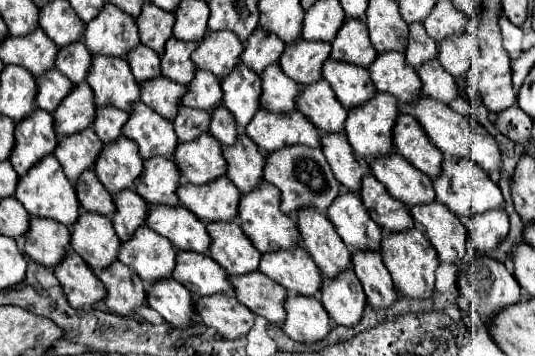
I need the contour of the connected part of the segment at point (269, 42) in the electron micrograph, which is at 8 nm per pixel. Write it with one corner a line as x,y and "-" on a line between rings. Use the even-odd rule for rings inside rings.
258,26
246,40
240,62
260,74
266,66
278,64
278,54
282,54
282,50
284,42
276,34
270,34

